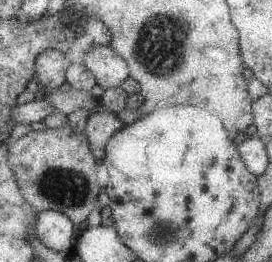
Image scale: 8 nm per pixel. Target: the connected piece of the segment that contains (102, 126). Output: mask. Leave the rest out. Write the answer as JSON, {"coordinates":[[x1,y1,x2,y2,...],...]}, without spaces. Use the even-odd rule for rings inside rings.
{"coordinates":[[91,112,84,125,84,134,89,142,89,149,95,159,101,163,105,156,105,146,109,138,121,130,125,124,111,112]]}

